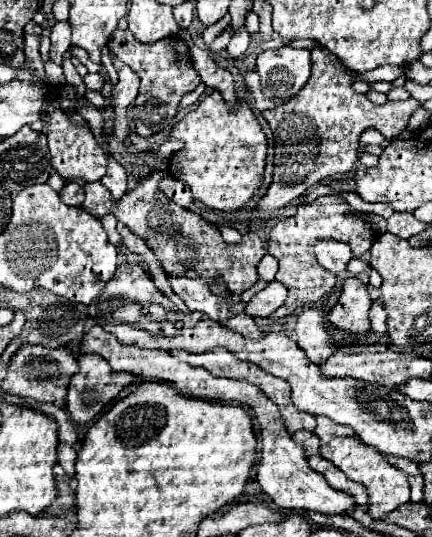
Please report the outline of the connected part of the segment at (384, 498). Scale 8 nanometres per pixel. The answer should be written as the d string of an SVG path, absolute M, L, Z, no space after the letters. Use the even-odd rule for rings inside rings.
M333 438L329 444L321 446L319 454L321 454L321 458L335 464L349 480L359 482L359 484L365 486L365 490L369 494L369 516L373 520L383 518L385 514L397 510L401 504L407 504L407 500L409 500L409 482L407 482L405 474L399 468L385 462L383 454L377 452L375 448L359 442L357 438Z

